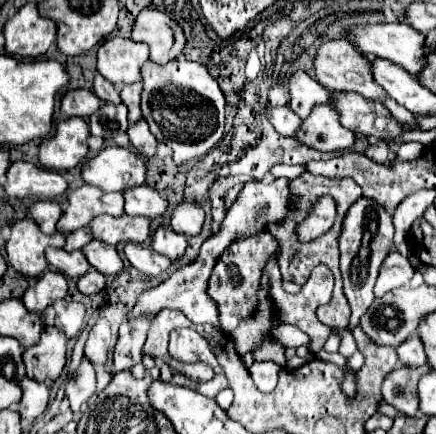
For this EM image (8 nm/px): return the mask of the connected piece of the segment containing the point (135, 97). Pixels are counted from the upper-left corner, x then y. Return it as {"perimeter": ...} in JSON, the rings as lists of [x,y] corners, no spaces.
{"perimeter":[[[142,83],[124,85],[122,91],[120,91],[122,101],[128,105],[128,121],[132,121],[132,125],[142,119],[142,113],[140,113],[140,91],[142,91]]]}

